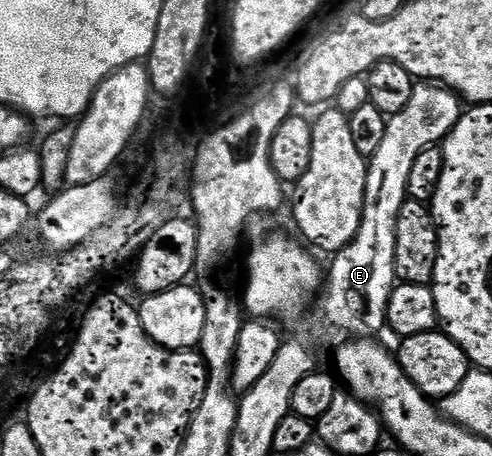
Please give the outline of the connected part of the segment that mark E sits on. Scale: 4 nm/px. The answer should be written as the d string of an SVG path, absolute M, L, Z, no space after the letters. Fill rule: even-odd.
M417 84L414 85L411 100L407 100L403 112L388 115L383 140L367 162L369 171L359 232L355 232L351 244L347 244L332 255L330 262L333 263L327 266L327 281L319 298L321 311L317 314L317 322L327 337L345 340L350 336L377 336L381 329L383 331L386 329L387 304L391 300L391 292L399 284L395 272L395 224L399 208L403 208L403 204L409 198L407 179L411 176L411 164L415 164L415 156L419 156L419 152L423 152L429 146L444 143L451 128L455 128L455 124L461 119L462 113L462 99L449 87L440 84Z

